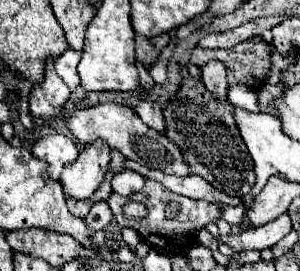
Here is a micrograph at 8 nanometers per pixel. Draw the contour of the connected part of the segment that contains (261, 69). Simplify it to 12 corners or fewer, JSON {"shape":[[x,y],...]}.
{"shape":[[247,40],[229,50],[197,46],[191,64],[227,66],[229,86],[261,88],[271,44]]}

